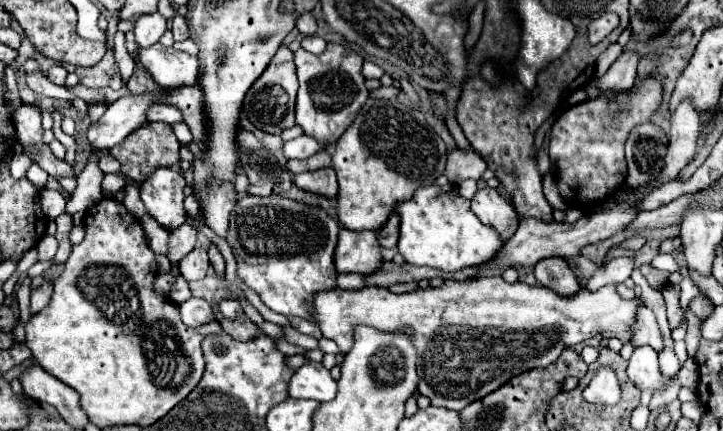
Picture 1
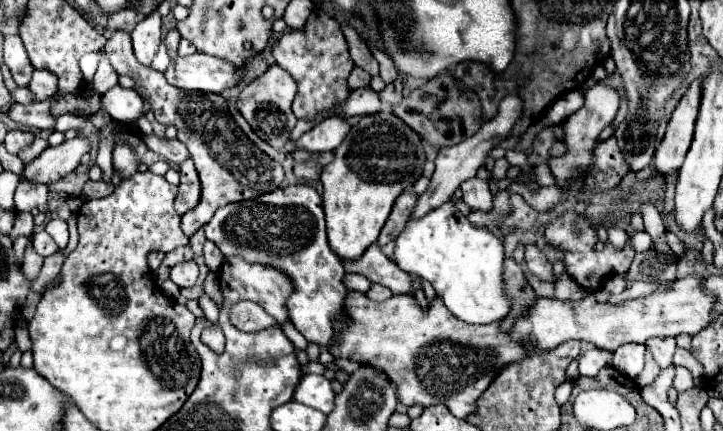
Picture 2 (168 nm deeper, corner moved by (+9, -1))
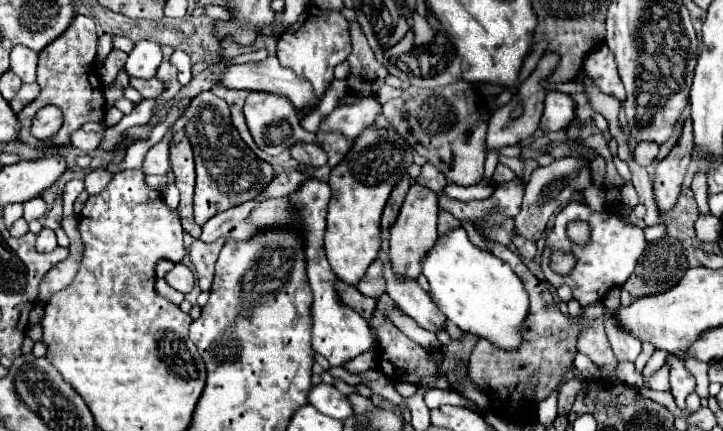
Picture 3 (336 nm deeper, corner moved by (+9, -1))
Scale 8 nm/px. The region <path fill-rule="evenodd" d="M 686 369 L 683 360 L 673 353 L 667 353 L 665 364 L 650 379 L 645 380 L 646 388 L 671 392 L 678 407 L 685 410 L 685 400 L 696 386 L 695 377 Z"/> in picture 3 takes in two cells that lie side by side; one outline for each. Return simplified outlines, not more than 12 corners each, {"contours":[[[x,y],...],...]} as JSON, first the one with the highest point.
{"contours":[[[667,353],[669,384],[675,403],[685,410],[685,400],[696,386],[683,360]],[[667,364],[650,379],[645,380],[646,388],[671,392]]]}

